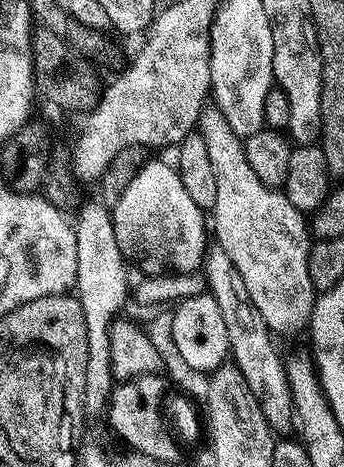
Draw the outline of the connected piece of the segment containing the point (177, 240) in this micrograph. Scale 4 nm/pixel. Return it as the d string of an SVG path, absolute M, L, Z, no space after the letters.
M146 161L131 177L127 189L111 209L115 237L126 256L137 254L149 273L196 271L205 262L205 252L211 235L207 230L207 215L191 201L176 166Z

